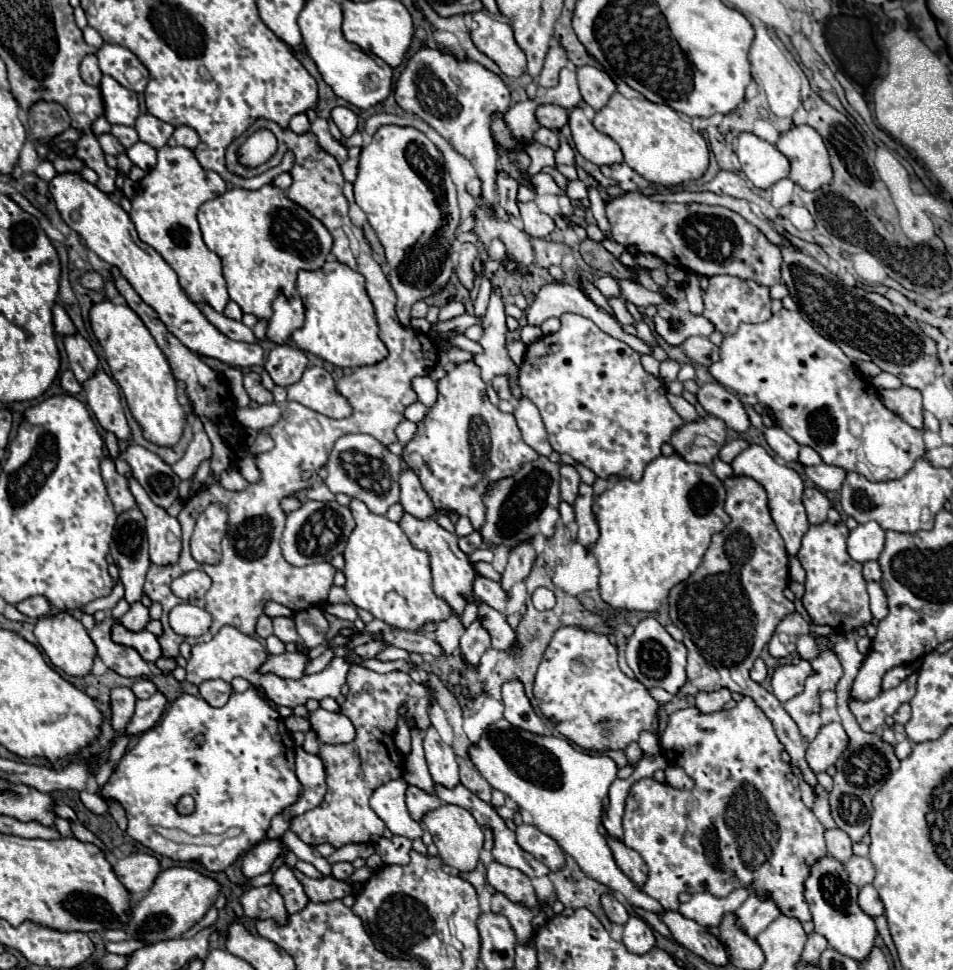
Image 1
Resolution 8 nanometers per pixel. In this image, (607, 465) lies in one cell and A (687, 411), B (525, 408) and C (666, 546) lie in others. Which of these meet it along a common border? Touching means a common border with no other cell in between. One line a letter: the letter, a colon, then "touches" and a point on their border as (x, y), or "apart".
A: touches (674, 408)
B: touches (541, 420)
C: touches (643, 471)

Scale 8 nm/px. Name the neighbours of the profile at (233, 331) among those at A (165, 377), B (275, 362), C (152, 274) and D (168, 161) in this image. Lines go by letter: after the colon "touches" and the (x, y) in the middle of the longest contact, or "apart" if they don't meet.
A: apart
B: apart
C: touches (219, 330)
D: touches (209, 306)

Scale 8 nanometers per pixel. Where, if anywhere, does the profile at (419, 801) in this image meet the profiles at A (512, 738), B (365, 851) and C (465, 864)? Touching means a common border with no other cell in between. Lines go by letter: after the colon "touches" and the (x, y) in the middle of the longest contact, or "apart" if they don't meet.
A: apart
B: apart
C: touches (430, 810)

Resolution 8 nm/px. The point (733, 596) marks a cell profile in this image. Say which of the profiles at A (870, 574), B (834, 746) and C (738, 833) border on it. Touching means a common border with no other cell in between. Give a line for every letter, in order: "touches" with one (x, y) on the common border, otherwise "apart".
A: apart
B: touches (807, 761)
C: touches (767, 718)

